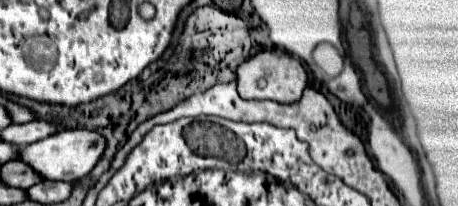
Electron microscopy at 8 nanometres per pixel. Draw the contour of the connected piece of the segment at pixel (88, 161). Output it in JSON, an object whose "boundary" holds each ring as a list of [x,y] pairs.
{"boundary":[[[64,130],[60,134],[48,136],[40,142],[28,144],[20,150],[20,158],[26,160],[44,180],[64,180],[64,182],[76,182],[92,172],[92,168],[98,164],[106,150],[106,138],[92,130]]]}

